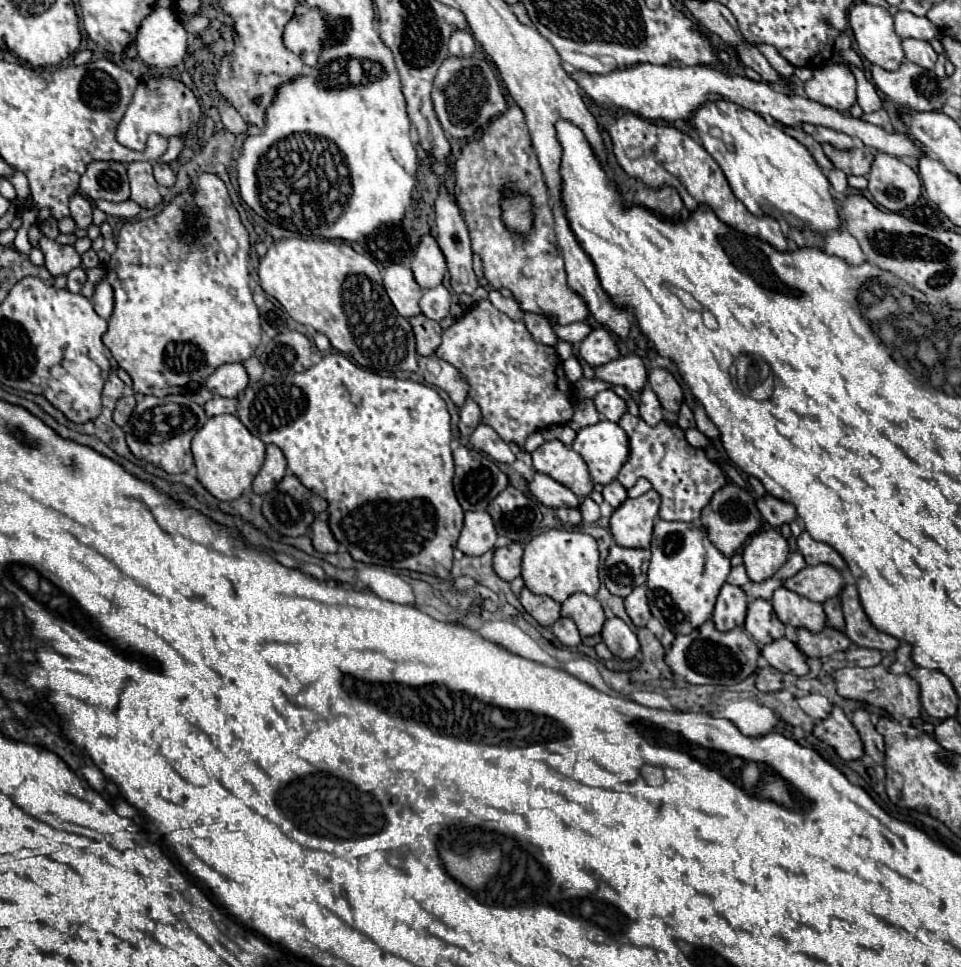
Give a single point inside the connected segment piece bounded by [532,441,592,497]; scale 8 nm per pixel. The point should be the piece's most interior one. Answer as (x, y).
(555, 459)

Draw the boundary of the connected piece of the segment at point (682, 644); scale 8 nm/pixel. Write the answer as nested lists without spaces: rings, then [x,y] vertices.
[[[706,621],[688,635],[676,635],[672,647],[666,651],[664,661],[668,667],[682,675],[694,685],[736,685],[756,671],[756,661],[760,657],[758,645],[744,635],[740,629],[720,633],[714,629],[712,621]]]

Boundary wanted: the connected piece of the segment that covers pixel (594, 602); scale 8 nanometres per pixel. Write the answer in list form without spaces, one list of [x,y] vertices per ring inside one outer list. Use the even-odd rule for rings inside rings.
[[[574,593],[562,603],[562,617],[570,617],[582,637],[598,635],[606,621],[602,603],[596,597],[584,593]]]

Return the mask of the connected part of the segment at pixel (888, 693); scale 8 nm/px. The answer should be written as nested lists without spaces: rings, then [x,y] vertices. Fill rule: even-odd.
[[[876,665],[876,667],[844,667],[832,673],[836,681],[838,695],[844,699],[854,699],[860,703],[868,703],[874,707],[884,709],[886,713],[892,715],[892,719],[916,719],[920,715],[920,689],[914,679],[908,675],[890,675],[886,667]]]

